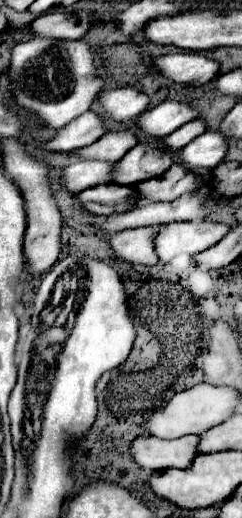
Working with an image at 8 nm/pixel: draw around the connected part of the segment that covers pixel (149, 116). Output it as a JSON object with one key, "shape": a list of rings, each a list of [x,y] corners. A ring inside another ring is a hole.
{"shape":[[[164,101],[158,107],[140,113],[134,123],[150,137],[162,139],[192,119],[196,119],[194,107],[180,101]]]}

